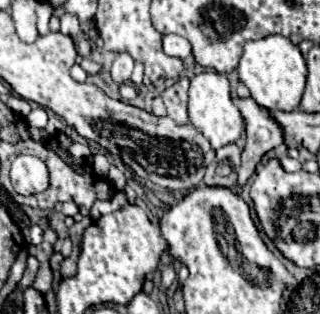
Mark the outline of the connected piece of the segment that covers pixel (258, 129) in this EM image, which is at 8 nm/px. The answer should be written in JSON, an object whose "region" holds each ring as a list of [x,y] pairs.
{"region":[[[251,97],[237,99],[237,107],[247,123],[247,143],[241,153],[241,167],[237,171],[237,185],[241,187],[253,175],[261,155],[283,143],[283,131]]]}

